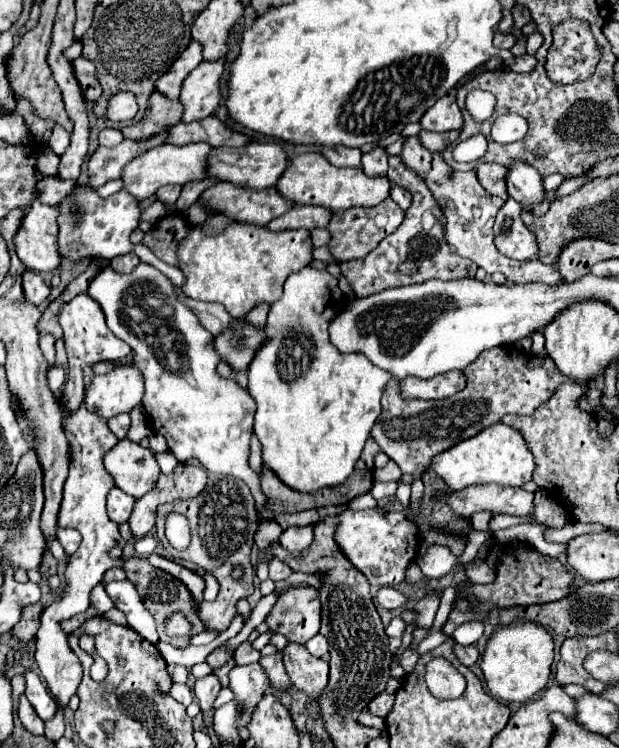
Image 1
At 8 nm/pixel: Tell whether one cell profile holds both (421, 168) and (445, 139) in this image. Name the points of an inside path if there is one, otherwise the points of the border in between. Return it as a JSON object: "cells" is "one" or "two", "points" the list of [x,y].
{"cells":"two","points":[[418,136],[420,137],[422,146],[424,146],[425,149],[428,149],[430,152],[433,153]]}

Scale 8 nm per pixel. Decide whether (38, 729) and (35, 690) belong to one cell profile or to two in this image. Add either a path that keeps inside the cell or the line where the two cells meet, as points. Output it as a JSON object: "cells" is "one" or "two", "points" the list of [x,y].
{"cells":"two","points":[[25,695],[28,697],[29,703],[32,704],[33,709],[36,711],[36,714],[43,721],[45,721]]}

